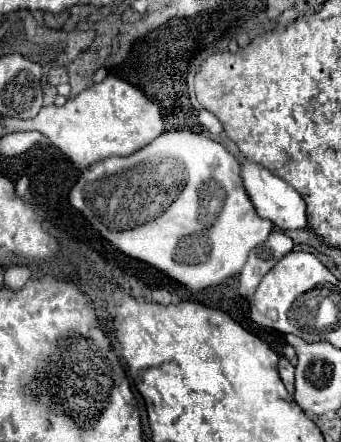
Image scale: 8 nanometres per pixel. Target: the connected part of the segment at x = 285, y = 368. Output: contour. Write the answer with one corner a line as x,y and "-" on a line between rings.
281,359
279,361
279,377
283,381
283,385
287,387
289,393
293,393
293,365
287,361
287,359

